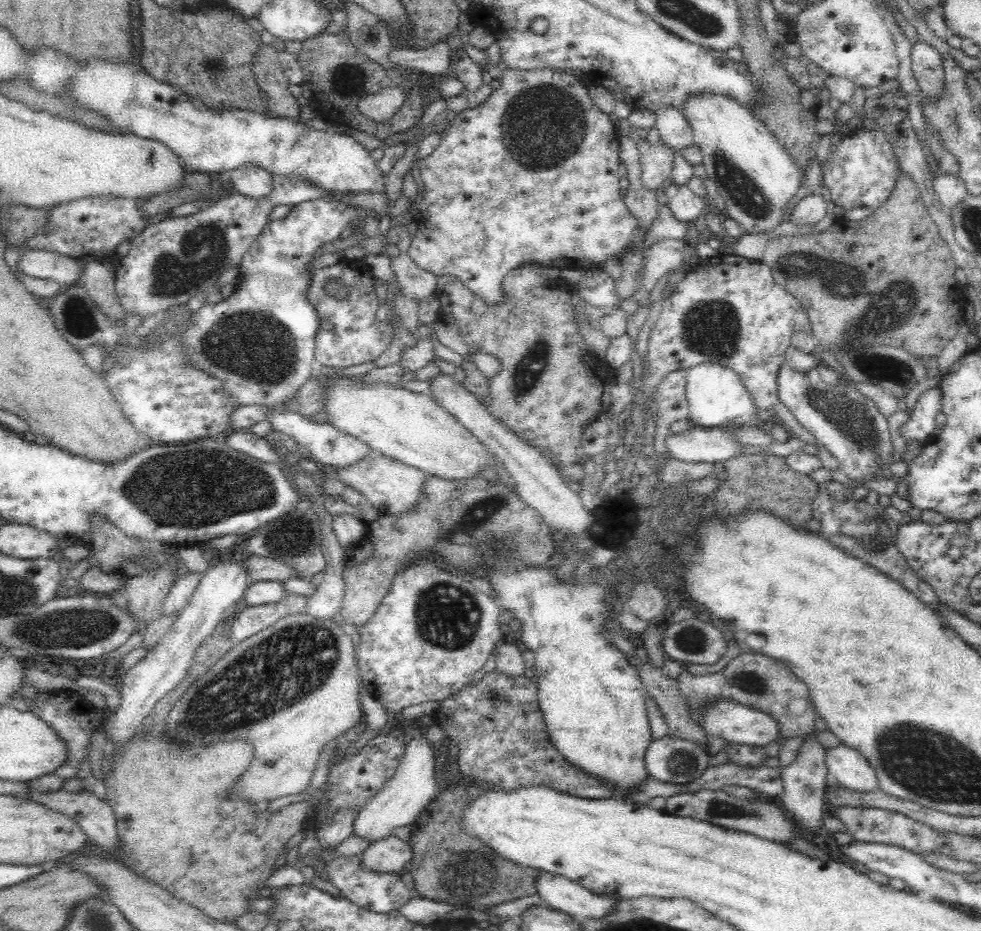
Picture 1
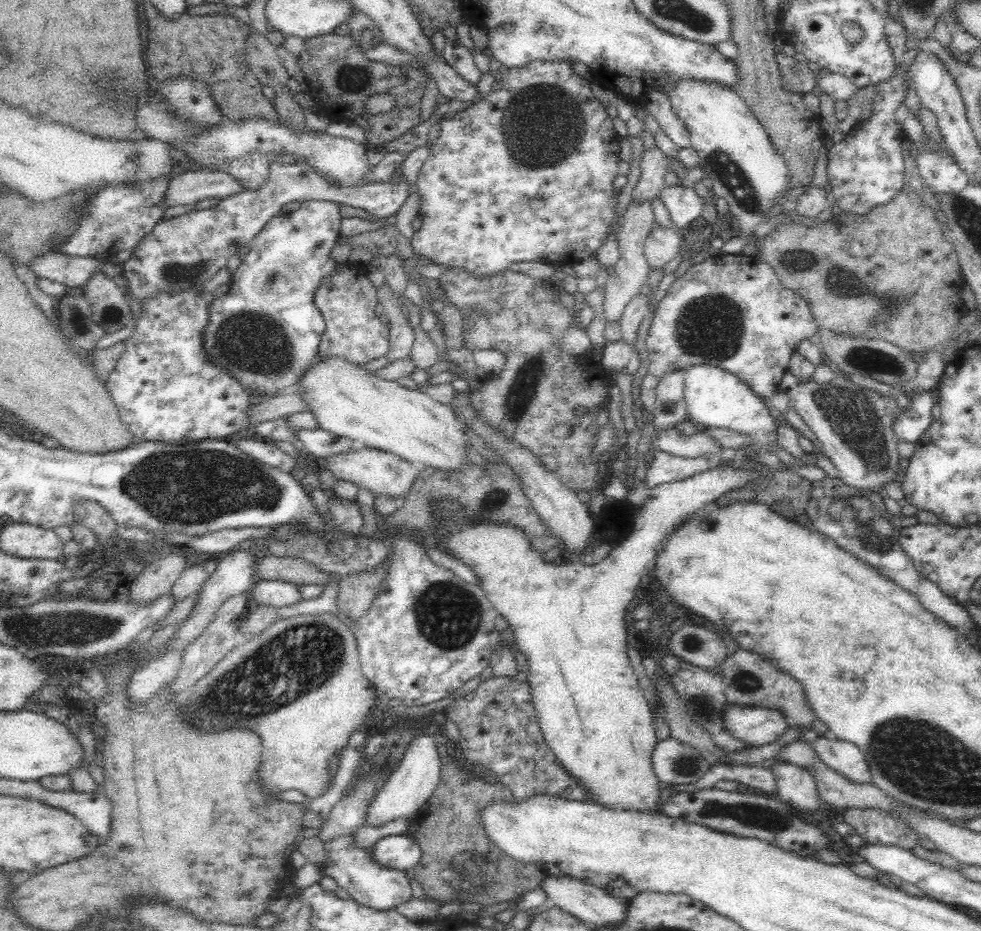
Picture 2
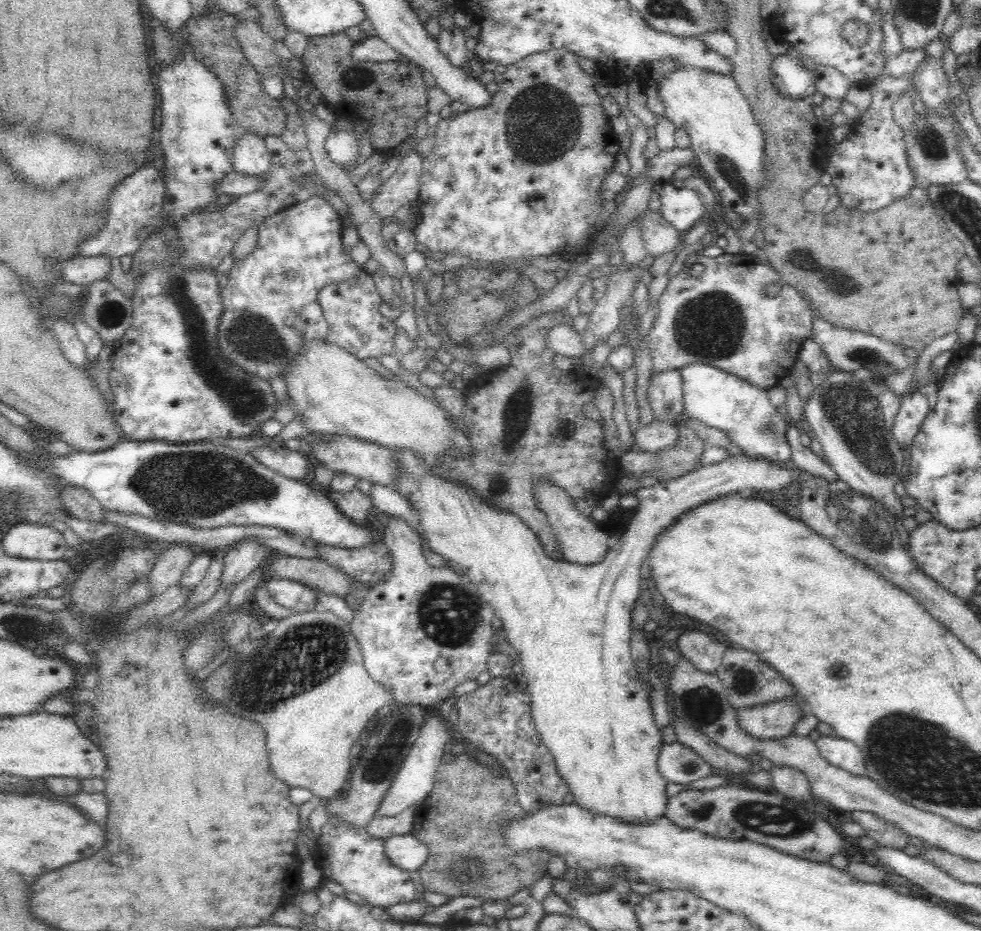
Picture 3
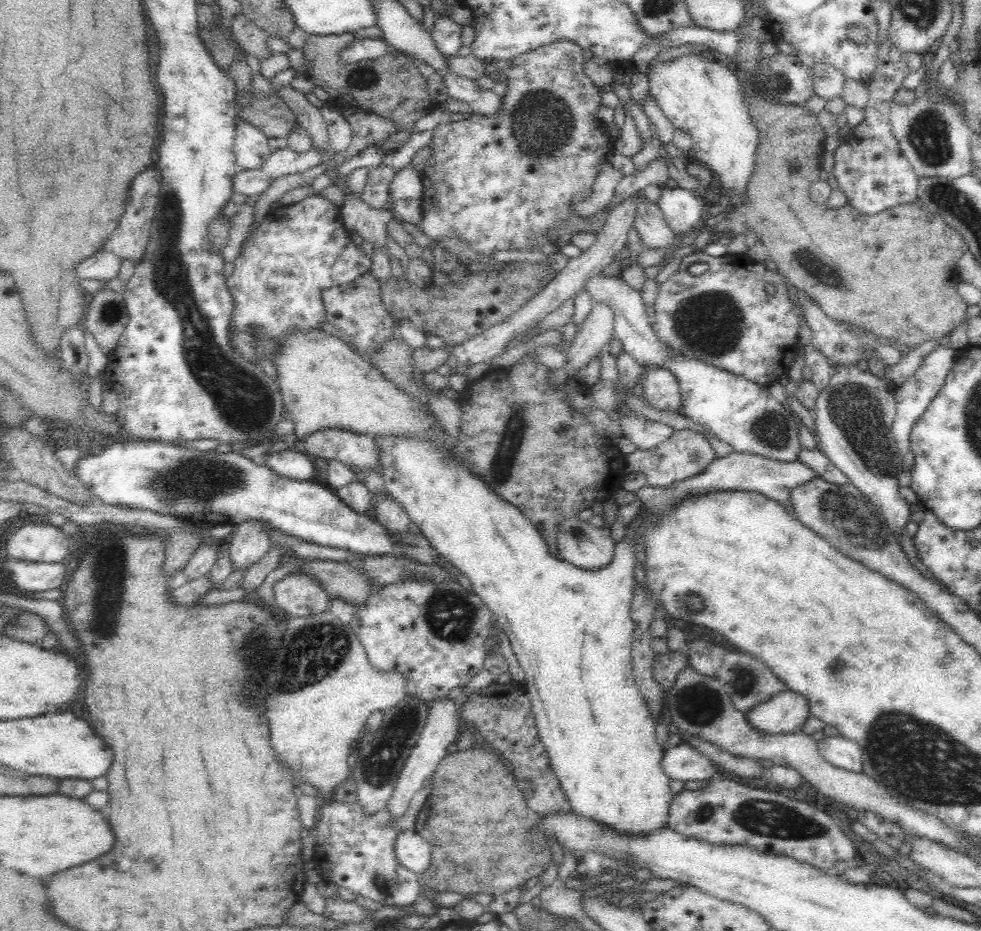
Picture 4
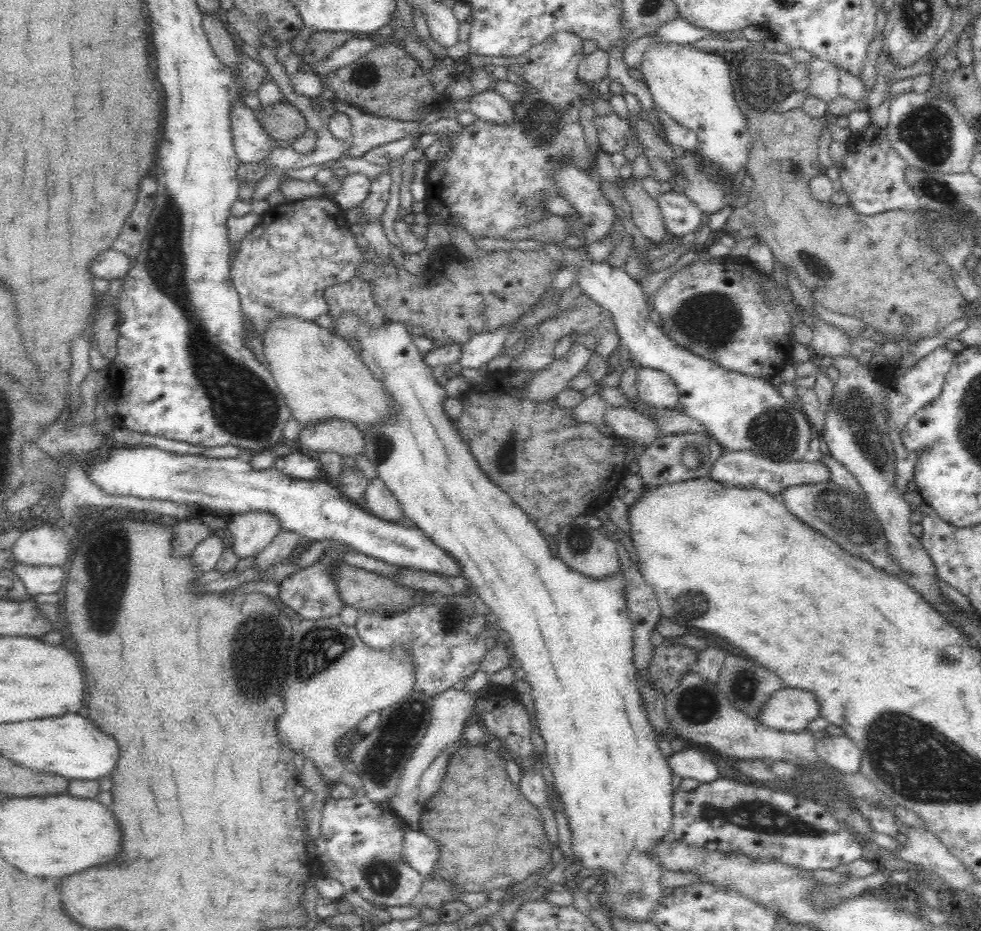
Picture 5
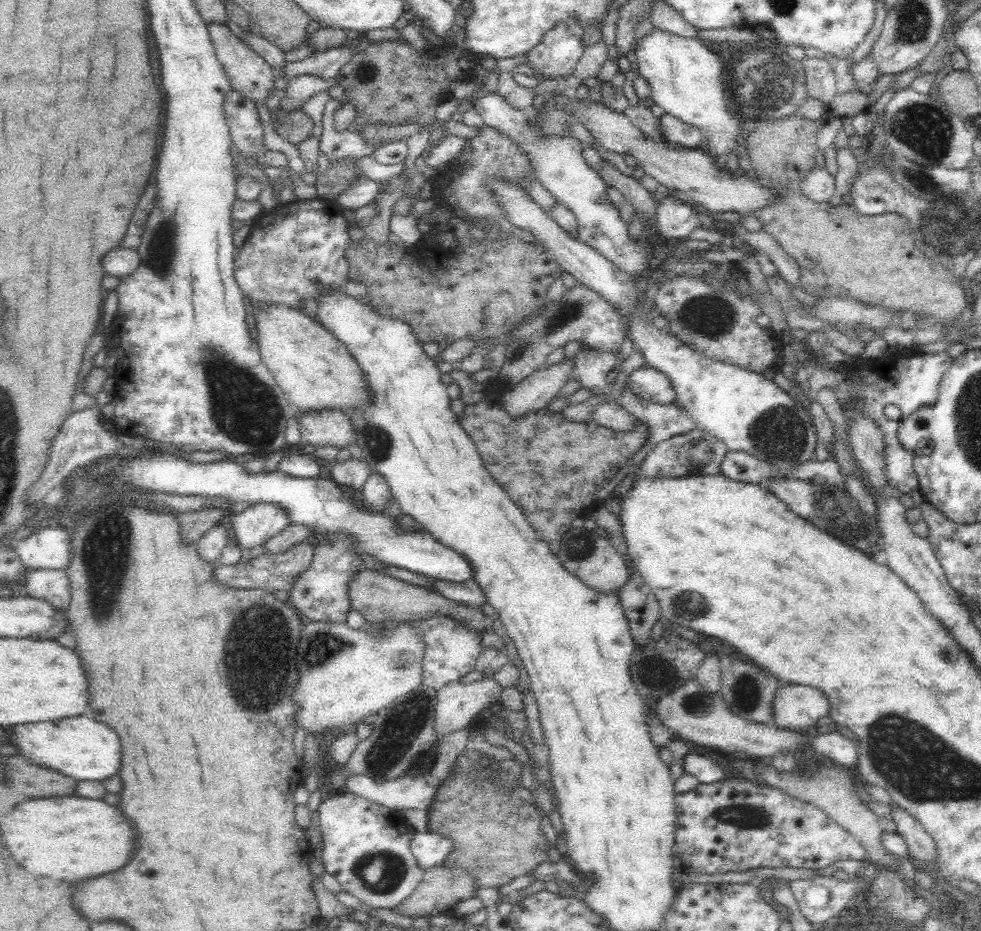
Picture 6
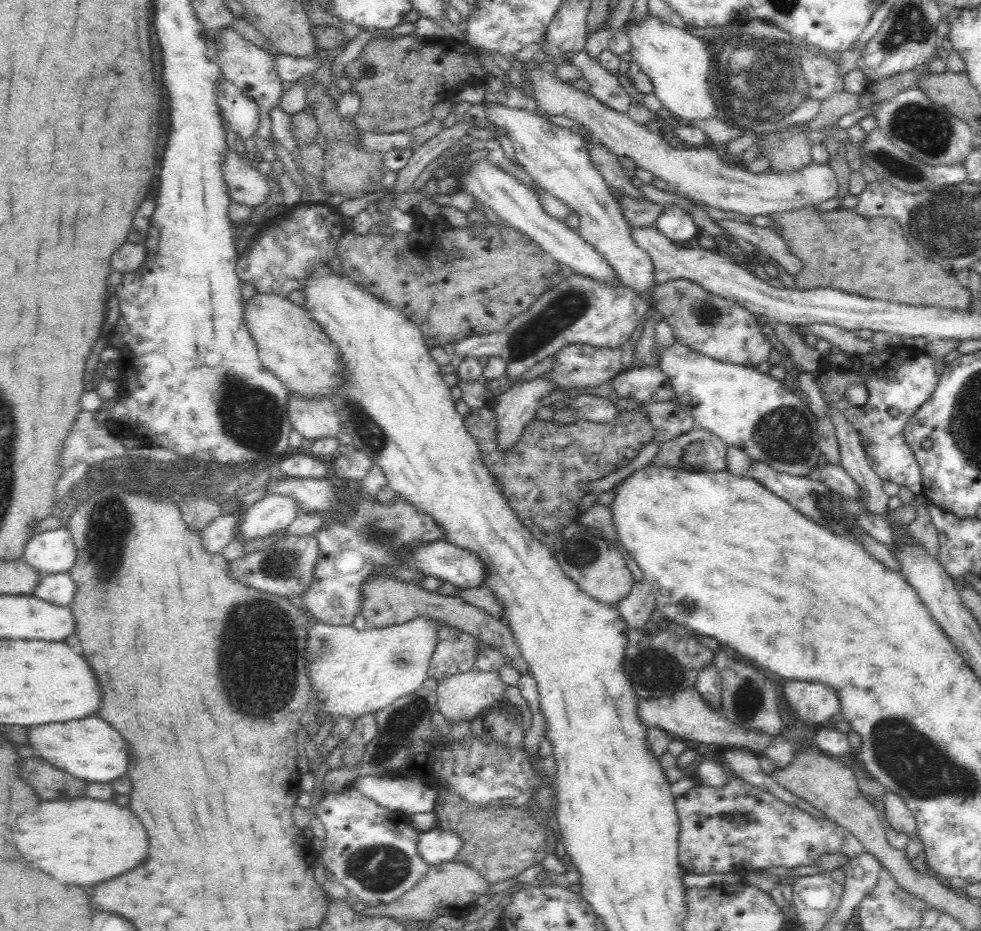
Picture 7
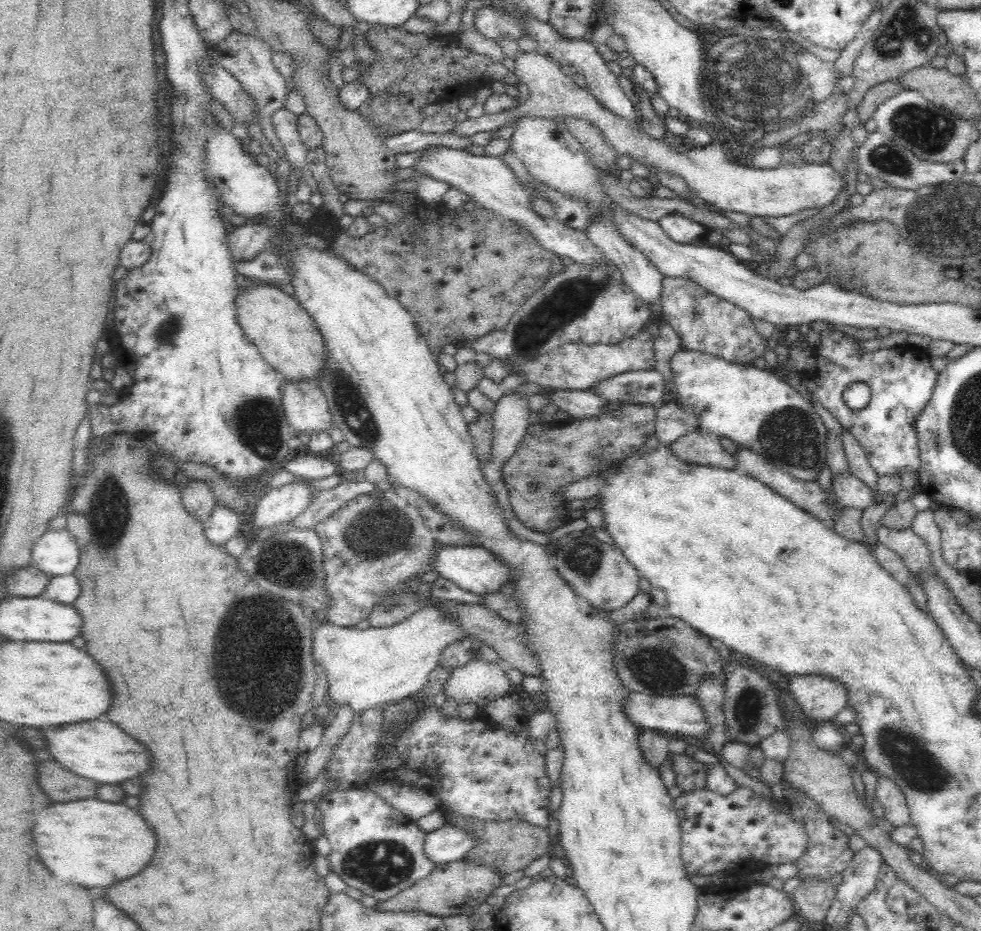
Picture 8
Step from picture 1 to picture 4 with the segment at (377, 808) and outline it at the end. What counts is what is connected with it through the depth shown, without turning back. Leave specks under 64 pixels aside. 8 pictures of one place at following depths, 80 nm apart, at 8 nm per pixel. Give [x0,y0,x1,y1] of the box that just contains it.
[385,697,461,816]

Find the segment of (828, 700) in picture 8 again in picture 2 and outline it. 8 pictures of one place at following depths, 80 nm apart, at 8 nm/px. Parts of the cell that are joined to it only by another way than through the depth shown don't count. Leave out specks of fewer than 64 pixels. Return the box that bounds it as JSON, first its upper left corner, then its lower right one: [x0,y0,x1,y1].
[723,703,787,747]

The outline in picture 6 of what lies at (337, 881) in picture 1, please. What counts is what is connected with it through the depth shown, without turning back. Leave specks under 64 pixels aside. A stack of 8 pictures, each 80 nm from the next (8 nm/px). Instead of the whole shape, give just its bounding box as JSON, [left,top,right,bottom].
[317,791,424,909]

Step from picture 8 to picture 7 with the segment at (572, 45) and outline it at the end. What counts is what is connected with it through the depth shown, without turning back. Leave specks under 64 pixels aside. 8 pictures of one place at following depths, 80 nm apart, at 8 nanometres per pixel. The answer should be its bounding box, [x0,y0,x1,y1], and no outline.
[571,49,631,113]

